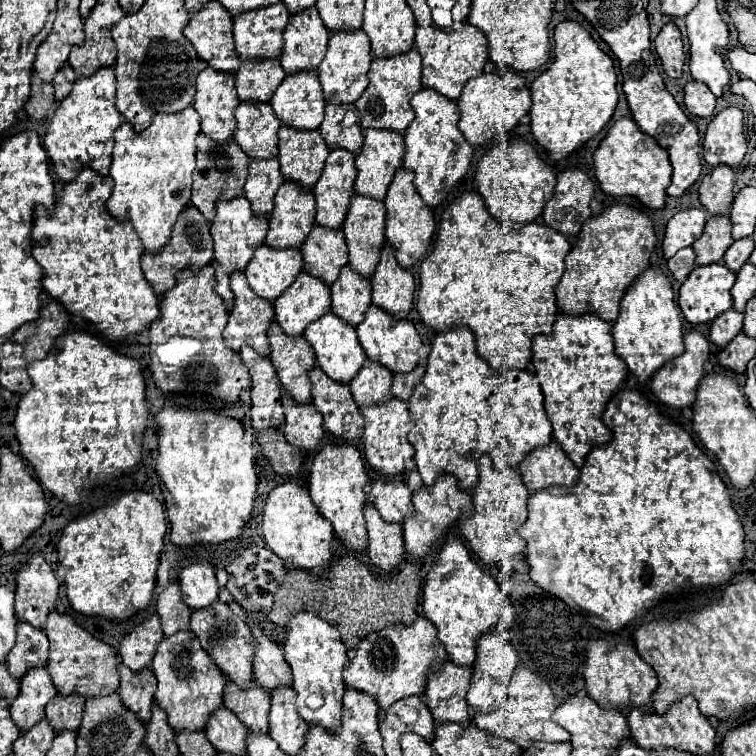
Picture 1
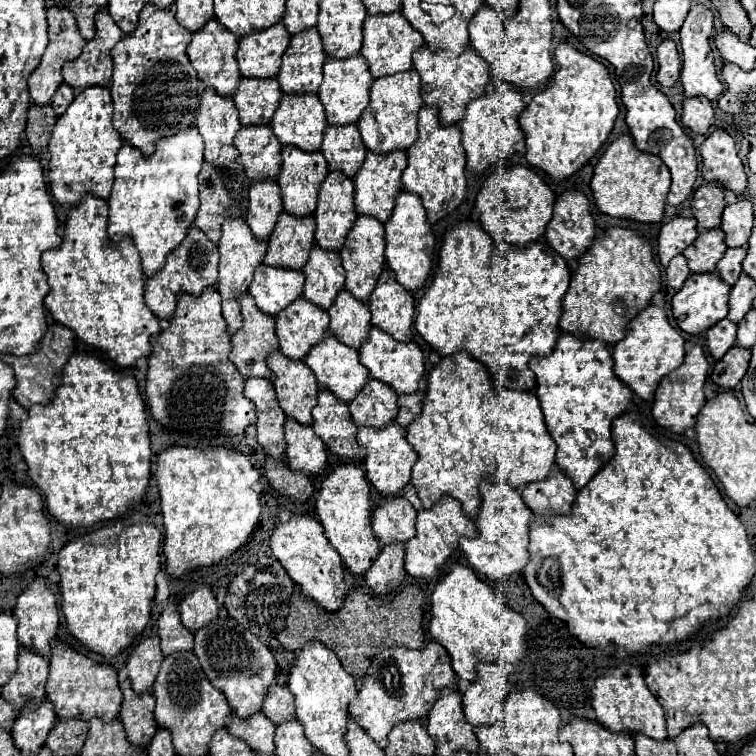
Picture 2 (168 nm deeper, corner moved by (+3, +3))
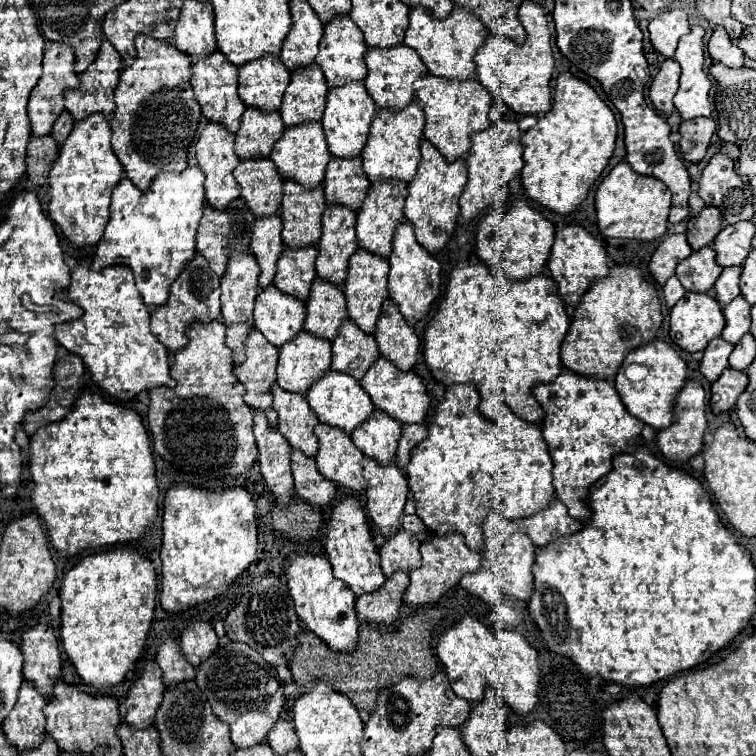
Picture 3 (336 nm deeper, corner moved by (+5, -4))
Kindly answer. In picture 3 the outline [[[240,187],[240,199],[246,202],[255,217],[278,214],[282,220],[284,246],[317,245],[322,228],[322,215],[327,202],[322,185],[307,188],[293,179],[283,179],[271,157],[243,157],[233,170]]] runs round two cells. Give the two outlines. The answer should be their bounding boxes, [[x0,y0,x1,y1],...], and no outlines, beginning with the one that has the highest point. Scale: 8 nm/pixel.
[[233,157,284,217],[280,179,327,247]]

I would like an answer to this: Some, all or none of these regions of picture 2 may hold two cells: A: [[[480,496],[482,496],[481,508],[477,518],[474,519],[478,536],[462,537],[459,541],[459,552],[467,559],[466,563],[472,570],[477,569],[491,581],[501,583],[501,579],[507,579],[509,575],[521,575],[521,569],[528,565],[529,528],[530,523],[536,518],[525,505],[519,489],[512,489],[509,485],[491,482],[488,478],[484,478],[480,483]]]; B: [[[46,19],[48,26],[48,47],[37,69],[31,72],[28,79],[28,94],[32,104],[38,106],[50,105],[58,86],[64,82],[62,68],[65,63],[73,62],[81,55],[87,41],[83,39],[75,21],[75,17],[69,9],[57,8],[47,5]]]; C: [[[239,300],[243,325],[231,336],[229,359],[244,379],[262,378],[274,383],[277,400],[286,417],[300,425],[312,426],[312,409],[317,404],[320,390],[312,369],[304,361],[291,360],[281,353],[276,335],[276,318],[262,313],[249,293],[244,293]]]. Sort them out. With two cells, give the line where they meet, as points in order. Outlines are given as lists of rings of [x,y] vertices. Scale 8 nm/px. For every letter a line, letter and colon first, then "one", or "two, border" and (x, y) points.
A: one
B: one
C: two, border (278, 350), (271, 352), (266, 358), (266, 364), (272, 373), (274, 382)

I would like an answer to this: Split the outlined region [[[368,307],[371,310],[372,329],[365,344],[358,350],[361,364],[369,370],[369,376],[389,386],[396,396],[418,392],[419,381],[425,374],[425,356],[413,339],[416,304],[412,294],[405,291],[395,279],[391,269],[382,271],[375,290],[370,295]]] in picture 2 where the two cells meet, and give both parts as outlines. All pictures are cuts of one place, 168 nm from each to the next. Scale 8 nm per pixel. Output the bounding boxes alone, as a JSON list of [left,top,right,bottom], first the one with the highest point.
[[368,269,416,342],[358,327,425,396]]

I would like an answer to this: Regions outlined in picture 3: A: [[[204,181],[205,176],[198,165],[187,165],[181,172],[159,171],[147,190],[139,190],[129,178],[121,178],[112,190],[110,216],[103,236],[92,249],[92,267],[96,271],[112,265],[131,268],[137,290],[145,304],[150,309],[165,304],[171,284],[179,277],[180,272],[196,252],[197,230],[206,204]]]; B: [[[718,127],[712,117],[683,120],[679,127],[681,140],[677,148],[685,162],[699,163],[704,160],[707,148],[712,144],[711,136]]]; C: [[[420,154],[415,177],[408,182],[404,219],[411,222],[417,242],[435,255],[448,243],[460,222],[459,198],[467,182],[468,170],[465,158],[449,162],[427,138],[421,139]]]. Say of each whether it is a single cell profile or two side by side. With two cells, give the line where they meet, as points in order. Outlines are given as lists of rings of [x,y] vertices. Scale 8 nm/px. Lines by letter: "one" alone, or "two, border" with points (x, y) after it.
A: one
B: one
C: one

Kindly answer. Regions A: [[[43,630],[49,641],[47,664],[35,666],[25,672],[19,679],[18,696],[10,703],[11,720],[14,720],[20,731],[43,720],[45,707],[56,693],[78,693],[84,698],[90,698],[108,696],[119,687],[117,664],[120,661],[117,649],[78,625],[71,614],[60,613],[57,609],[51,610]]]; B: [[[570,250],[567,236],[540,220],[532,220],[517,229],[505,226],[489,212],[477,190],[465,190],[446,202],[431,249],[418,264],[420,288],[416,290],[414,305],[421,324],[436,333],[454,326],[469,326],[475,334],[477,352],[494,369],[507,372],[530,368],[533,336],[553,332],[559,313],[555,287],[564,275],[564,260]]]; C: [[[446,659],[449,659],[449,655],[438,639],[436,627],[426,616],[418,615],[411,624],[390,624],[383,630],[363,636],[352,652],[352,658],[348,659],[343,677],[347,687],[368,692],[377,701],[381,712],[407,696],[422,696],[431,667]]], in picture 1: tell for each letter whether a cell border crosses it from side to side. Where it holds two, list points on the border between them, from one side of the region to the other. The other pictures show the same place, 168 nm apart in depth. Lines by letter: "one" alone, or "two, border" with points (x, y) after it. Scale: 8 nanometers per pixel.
A: two, border (45, 664), (47, 673), (57, 692)
B: one
C: one

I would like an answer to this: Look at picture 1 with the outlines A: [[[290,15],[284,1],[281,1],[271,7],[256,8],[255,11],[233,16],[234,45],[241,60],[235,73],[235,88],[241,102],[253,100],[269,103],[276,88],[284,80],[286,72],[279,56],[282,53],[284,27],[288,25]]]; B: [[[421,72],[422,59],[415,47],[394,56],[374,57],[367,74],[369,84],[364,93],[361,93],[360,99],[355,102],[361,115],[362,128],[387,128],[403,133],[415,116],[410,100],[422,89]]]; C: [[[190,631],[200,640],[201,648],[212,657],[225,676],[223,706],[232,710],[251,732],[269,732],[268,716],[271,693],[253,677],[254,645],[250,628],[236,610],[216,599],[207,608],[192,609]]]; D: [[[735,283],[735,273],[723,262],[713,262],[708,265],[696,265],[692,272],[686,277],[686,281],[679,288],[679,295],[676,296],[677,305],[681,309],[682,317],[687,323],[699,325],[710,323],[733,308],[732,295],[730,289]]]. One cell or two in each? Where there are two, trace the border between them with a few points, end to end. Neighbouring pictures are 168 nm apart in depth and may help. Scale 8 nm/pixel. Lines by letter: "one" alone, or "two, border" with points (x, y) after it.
A: two, border (278, 58), (264, 57), (241, 61)
B: one
C: two, border (252, 676), (245, 687), (241, 687), (229, 677), (225, 677)
D: one

